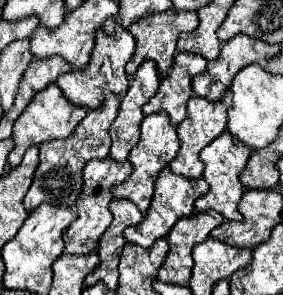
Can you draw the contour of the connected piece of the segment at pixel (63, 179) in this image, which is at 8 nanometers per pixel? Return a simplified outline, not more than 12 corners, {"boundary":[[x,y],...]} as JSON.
{"boundary":[[119,96],[87,112],[67,140],[39,146],[23,198],[75,208],[89,160],[109,156]]}

